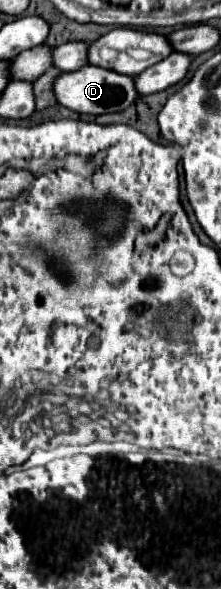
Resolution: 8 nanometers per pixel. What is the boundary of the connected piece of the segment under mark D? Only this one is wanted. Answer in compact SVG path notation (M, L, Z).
M85 65L79 71L71 71L71 73L61 73L55 79L55 95L63 107L89 115L123 111L141 97L139 91L135 89L135 79L131 75L121 75L111 69L103 69L95 65Z

